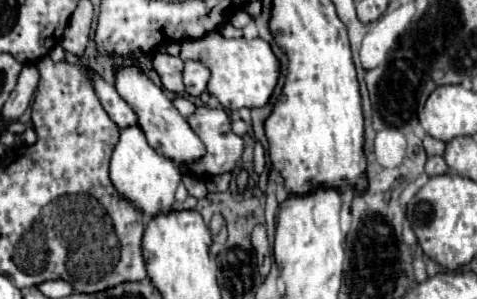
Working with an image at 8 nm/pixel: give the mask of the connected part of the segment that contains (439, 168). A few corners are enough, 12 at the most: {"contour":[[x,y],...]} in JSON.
{"contour":[[429,157],[425,173],[445,175],[449,171],[443,157]]}

